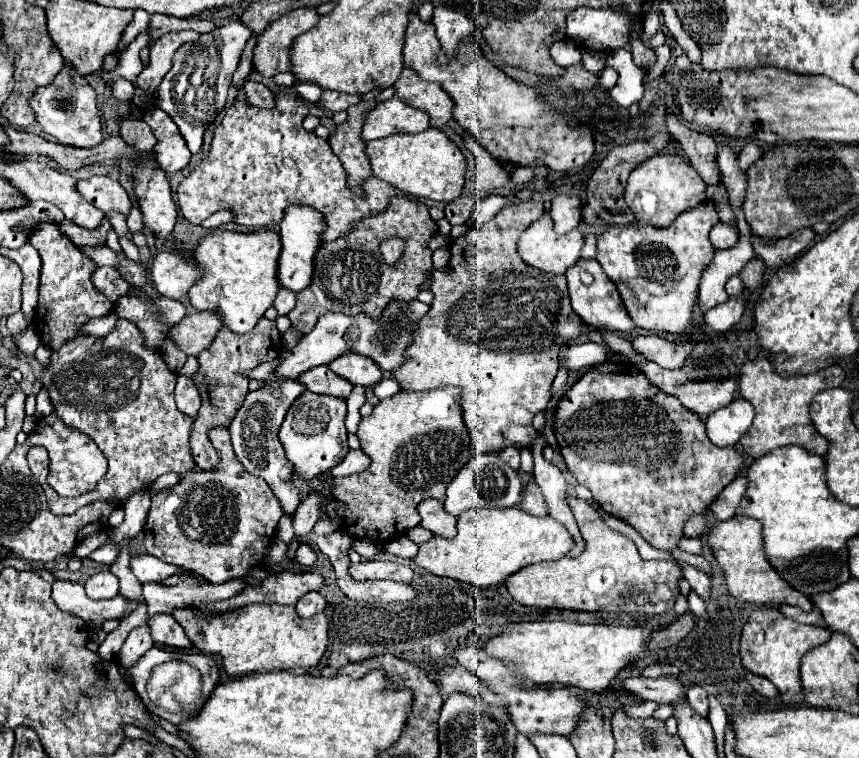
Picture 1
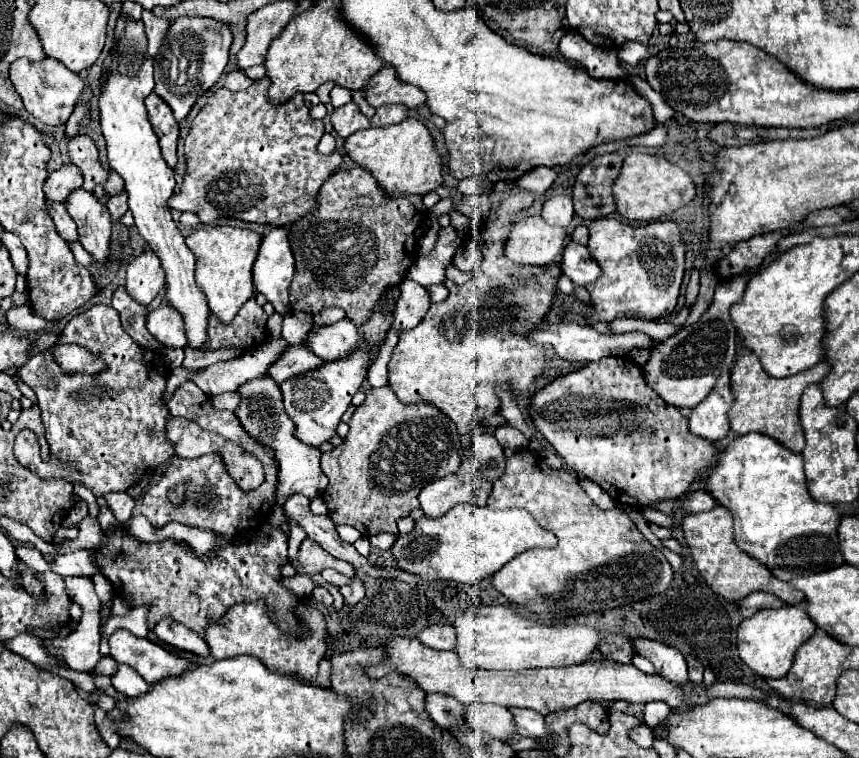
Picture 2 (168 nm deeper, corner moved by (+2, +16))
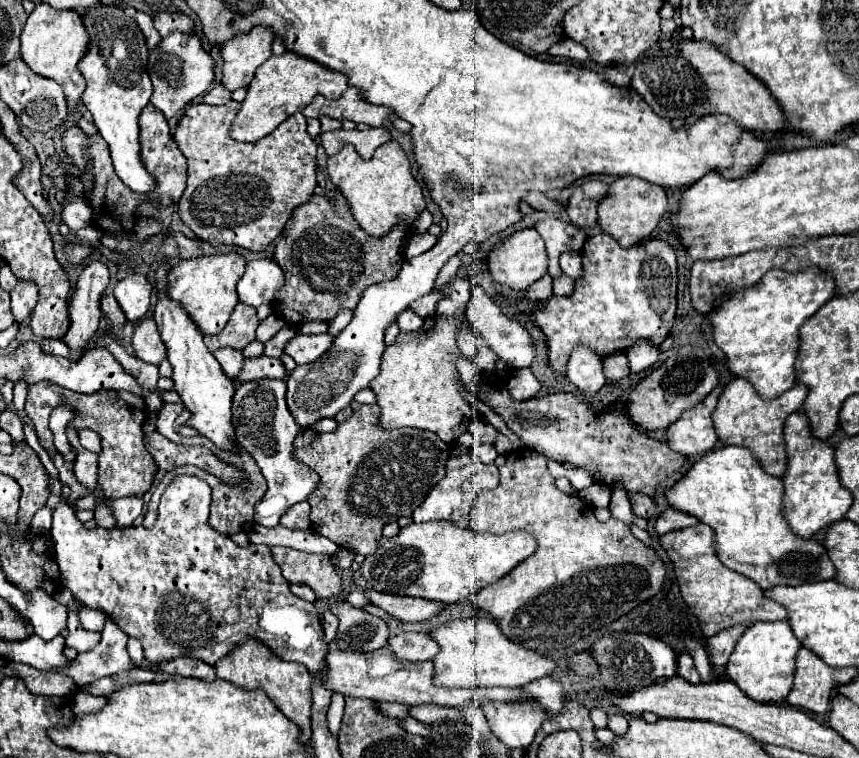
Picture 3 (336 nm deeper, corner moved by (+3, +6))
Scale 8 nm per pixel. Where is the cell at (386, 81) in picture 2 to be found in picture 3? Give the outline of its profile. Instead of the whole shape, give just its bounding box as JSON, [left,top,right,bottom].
[302,86,394,126]

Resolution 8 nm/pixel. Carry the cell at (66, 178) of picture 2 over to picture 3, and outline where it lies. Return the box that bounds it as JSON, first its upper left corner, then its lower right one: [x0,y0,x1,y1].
[62,192,92,232]

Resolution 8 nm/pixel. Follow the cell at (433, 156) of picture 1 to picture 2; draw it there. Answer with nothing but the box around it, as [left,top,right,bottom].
[345,118,443,198]

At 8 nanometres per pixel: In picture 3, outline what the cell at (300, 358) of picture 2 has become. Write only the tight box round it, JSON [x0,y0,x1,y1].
[236,356,288,382]

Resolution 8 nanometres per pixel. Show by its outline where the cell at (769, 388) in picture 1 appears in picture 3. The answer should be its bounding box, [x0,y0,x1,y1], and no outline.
[712,378,808,476]

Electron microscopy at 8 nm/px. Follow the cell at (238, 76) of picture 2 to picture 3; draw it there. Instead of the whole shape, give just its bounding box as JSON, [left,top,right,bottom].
[204,86,232,104]

